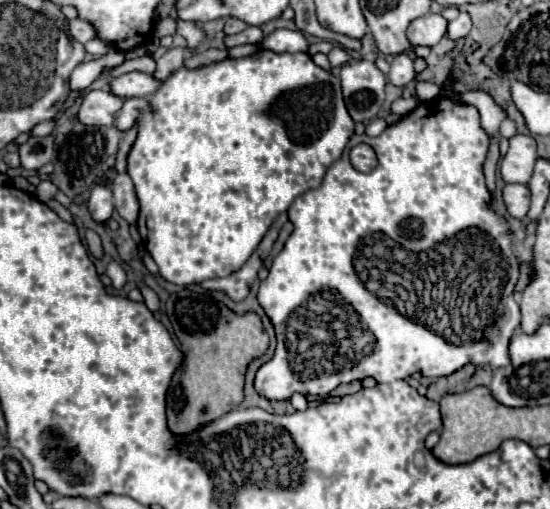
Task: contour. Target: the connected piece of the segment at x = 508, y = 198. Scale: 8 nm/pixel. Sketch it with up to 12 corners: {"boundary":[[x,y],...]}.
{"boundary":[[506,184],[502,200],[512,218],[522,220],[530,206],[526,184]]}

